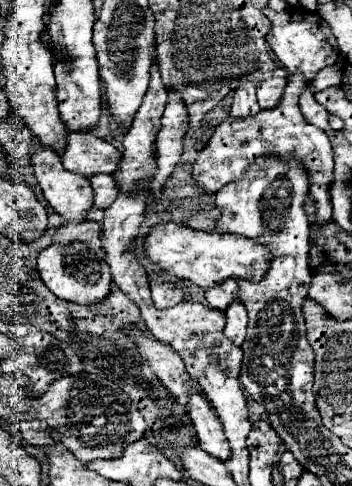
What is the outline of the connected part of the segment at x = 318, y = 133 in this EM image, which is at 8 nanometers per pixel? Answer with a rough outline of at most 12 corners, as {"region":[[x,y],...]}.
{"region":[[288,77],[276,109],[228,117],[194,163],[218,193],[262,153],[296,157],[316,215],[332,217],[332,145],[298,107]]}

